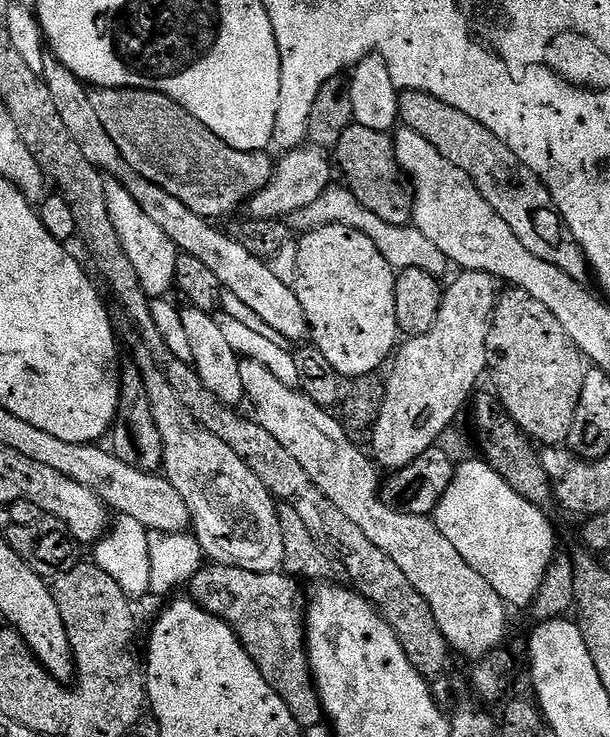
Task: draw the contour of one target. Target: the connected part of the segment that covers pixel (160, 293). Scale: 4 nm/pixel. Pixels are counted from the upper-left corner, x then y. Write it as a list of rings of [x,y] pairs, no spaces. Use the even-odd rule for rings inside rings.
[[[109,179],[106,183],[106,206],[110,210],[110,222],[114,222],[114,230],[118,230],[118,238],[122,238],[122,250],[126,250],[126,258],[130,258],[131,265],[138,272],[142,290],[146,290],[149,298],[167,297],[168,291],[173,291],[176,283],[178,249],[174,246],[174,242],[166,238],[166,233],[142,211],[142,206],[138,206],[138,202],[134,202],[130,190],[126,190],[126,186],[122,186],[117,180]]]

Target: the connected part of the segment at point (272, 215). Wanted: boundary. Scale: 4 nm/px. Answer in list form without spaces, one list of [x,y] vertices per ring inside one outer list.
[[[301,146],[285,151],[284,156],[272,169],[270,182],[246,205],[247,215],[253,220],[278,220],[291,217],[312,202],[318,202],[320,195],[333,183],[334,164],[325,149],[315,146]]]

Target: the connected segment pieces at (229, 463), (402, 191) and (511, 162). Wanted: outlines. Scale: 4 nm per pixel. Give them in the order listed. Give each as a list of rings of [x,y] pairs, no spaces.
[[[151,356],[139,357],[140,372],[144,375],[146,394],[150,394],[150,406],[154,414],[154,422],[158,426],[158,434],[162,434],[164,447],[163,475],[178,490],[182,502],[186,502],[186,510],[190,510],[191,531],[196,541],[202,546],[205,557],[211,563],[238,566],[238,570],[254,570],[255,572],[278,572],[284,566],[284,547],[282,546],[282,526],[277,501],[268,493],[266,486],[258,482],[258,474],[222,442],[210,430],[203,428],[178,402],[178,394],[170,386],[166,374],[156,366]]]
[[[354,122],[346,130],[342,130],[342,138],[338,138],[334,149],[334,164],[339,175],[340,172],[344,175],[343,183],[354,194],[354,198],[358,198],[358,202],[366,206],[366,210],[374,210],[374,214],[378,214],[382,222],[413,223],[416,193],[412,181],[398,166],[394,142],[389,133],[370,130],[367,126]]]
[[[425,92],[399,93],[399,123],[405,128],[414,130],[414,134],[422,134],[446,162],[454,162],[458,170],[462,170],[476,183],[476,189],[494,206],[498,218],[514,230],[514,238],[534,254],[534,258],[542,258],[542,262],[550,262],[550,266],[558,266],[570,278],[584,282],[589,279],[590,269],[584,256],[582,246],[574,238],[570,226],[560,217],[552,195],[539,178],[486,126],[474,122],[470,114],[462,114],[462,110],[454,110],[454,106],[446,106],[438,98]]]

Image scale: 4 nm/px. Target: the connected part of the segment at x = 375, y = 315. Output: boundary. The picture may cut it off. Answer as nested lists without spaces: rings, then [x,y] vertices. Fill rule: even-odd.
[[[331,224],[330,226],[315,228],[312,232],[305,232],[299,237],[296,249],[298,250],[298,274],[294,287],[298,302],[302,302],[302,310],[306,310],[306,318],[308,319],[308,327],[311,339],[314,341],[314,347],[322,350],[322,354],[326,354],[326,362],[330,362],[330,366],[334,366],[334,370],[342,378],[370,376],[379,373],[381,371],[379,368],[384,363],[384,367],[389,363],[390,357],[398,348],[398,339],[396,340],[398,329],[396,327],[396,315],[394,314],[394,286],[396,285],[397,269],[392,268],[390,262],[386,262],[386,258],[382,258],[382,254],[378,254],[378,246],[374,246],[374,242],[370,242],[370,238],[366,238],[366,234],[358,234],[358,230],[350,230],[350,226]]]

